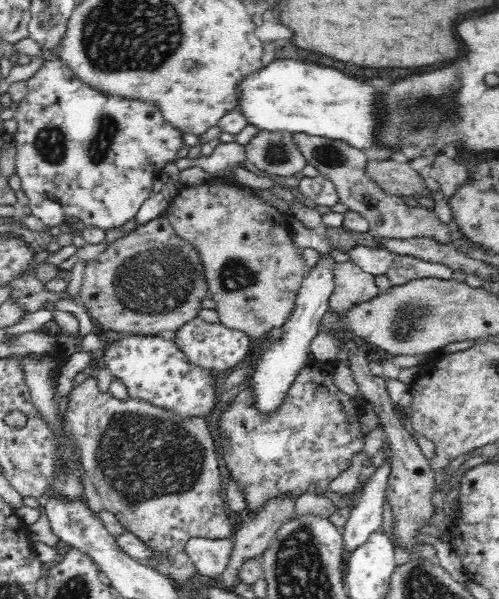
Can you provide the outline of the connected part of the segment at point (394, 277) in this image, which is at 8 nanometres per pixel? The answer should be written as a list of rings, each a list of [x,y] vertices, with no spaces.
[[[395,254],[385,275],[392,286],[400,286],[410,280],[420,278],[432,277],[447,281],[451,278],[452,273],[448,267],[444,267],[442,264],[424,262],[410,255]]]

